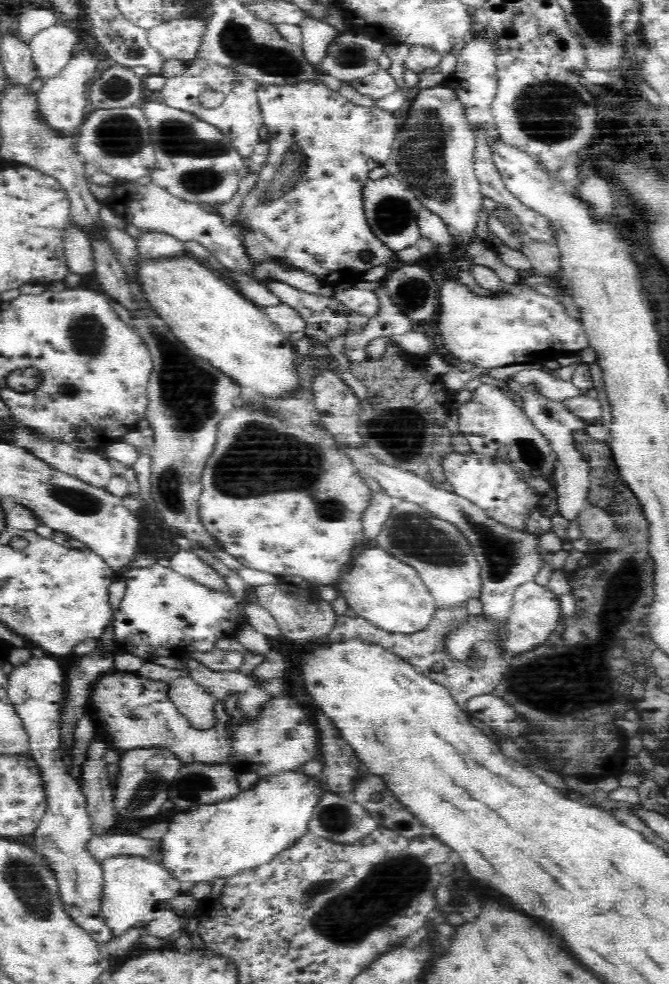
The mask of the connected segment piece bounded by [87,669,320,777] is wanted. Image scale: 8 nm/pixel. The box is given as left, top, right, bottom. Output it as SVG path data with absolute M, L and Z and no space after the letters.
M115 669L108 673L102 674L96 682L89 686L88 700L93 703L100 713L99 726L106 734L106 738L111 748L126 751L135 751L141 748L159 748L168 751L168 754L184 765L192 763L202 763L209 767L230 766L233 771L238 774L242 772L255 772L260 777L268 776L272 772L282 772L288 769L299 769L308 760L312 760L319 756L320 748L320 732L318 726L314 724L312 716L306 714L304 706L300 704L300 700L294 697L292 688L284 690L284 694L274 694L265 697L257 708L253 711L243 712L240 710L240 718L235 719L232 714L226 712L224 706L225 699L222 696L216 696L217 723L212 728L194 728L191 722L184 716L179 708L170 698L168 688L170 682L166 680L152 680L152 678L144 678L134 671L121 671Z

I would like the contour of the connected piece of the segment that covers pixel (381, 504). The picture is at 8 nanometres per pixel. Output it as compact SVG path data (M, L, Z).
M370 490L370 498L368 498L366 508L360 514L360 520L363 524L363 534L368 538L376 536L380 532L384 520L388 518L388 514L392 510L392 504L396 501L390 495L382 492L374 492Z

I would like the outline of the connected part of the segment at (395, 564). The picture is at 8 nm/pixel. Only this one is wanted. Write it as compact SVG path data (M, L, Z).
M368 548L358 554L352 570L341 576L336 588L338 594L347 600L348 606L388 632L412 635L424 630L434 618L437 609L434 599L416 570L378 548Z

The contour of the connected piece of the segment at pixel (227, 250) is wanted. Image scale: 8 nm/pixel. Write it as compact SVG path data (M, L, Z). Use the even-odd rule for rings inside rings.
M137 179L116 180L112 184L112 194L105 203L106 209L112 210L116 217L126 221L127 224L136 226L142 234L162 233L176 237L183 243L202 243L202 246L209 250L209 254L213 254L225 268L243 272L245 258L240 238L237 238L234 228L219 213L207 212L197 203L174 196L152 180L148 184L138 184Z

